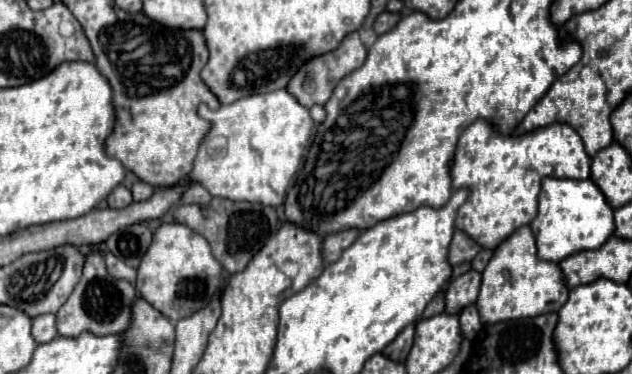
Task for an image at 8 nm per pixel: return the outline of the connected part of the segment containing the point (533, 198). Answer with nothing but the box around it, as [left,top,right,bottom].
[451,119,591,249]

